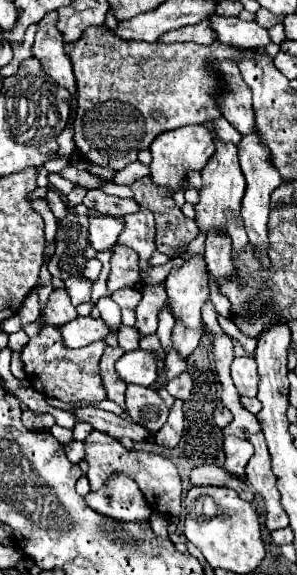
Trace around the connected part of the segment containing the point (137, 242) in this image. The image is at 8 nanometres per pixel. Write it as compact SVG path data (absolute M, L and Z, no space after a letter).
M139 210L137 214L125 216L125 228L119 236L119 242L131 246L139 254L139 272L147 272L151 268L149 260L155 248L155 222L149 210Z

